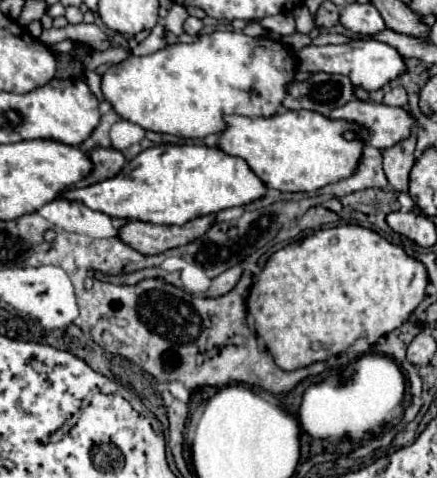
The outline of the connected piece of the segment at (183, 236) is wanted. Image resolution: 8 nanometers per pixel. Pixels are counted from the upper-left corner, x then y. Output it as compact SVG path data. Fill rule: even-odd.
M207 214L195 220L189 220L183 226L167 226L167 224L151 224L151 222L127 222L119 230L119 238L135 248L141 254L161 254L171 248L179 248L197 240L215 224L215 216Z

